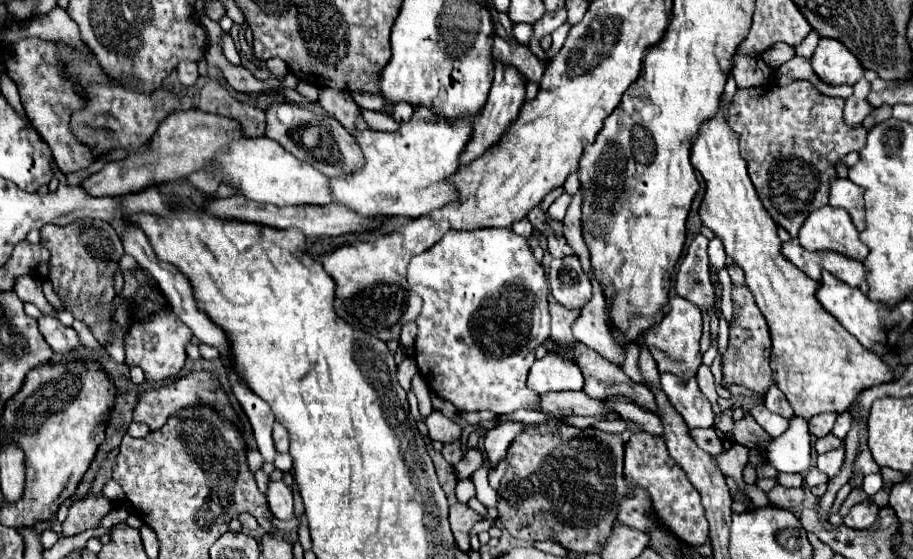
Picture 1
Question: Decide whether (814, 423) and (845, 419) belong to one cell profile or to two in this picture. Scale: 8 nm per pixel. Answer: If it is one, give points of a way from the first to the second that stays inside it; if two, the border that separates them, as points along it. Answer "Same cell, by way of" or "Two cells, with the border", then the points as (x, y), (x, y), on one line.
Two cells, with the border (831, 433), (831, 430), (833, 429), (833, 426), (835, 425), (837, 418), (840, 416), (840, 413)

